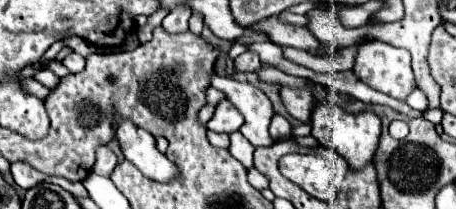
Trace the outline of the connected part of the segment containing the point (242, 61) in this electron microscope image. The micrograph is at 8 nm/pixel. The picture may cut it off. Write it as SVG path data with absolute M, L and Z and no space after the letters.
M245 51L243 55L239 55L235 59L235 71L239 71L239 73L251 73L251 71L257 71L259 67L261 67L261 61L259 61L257 53Z

